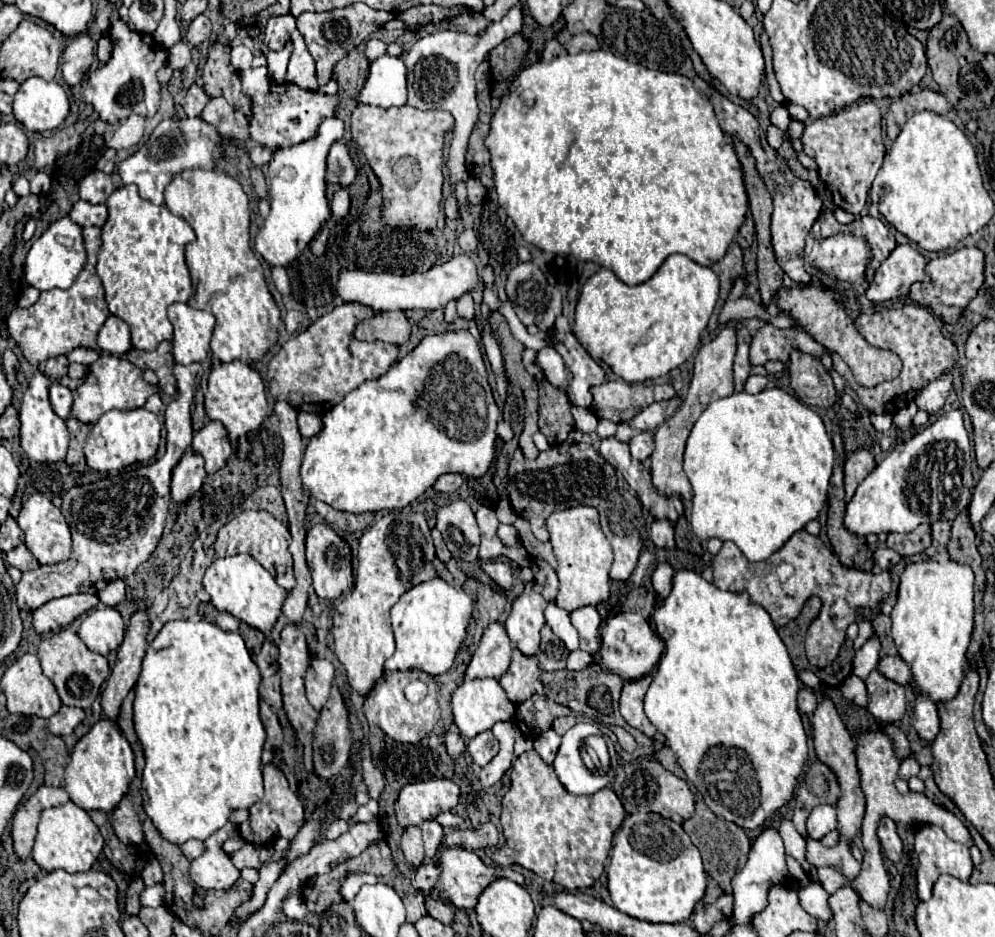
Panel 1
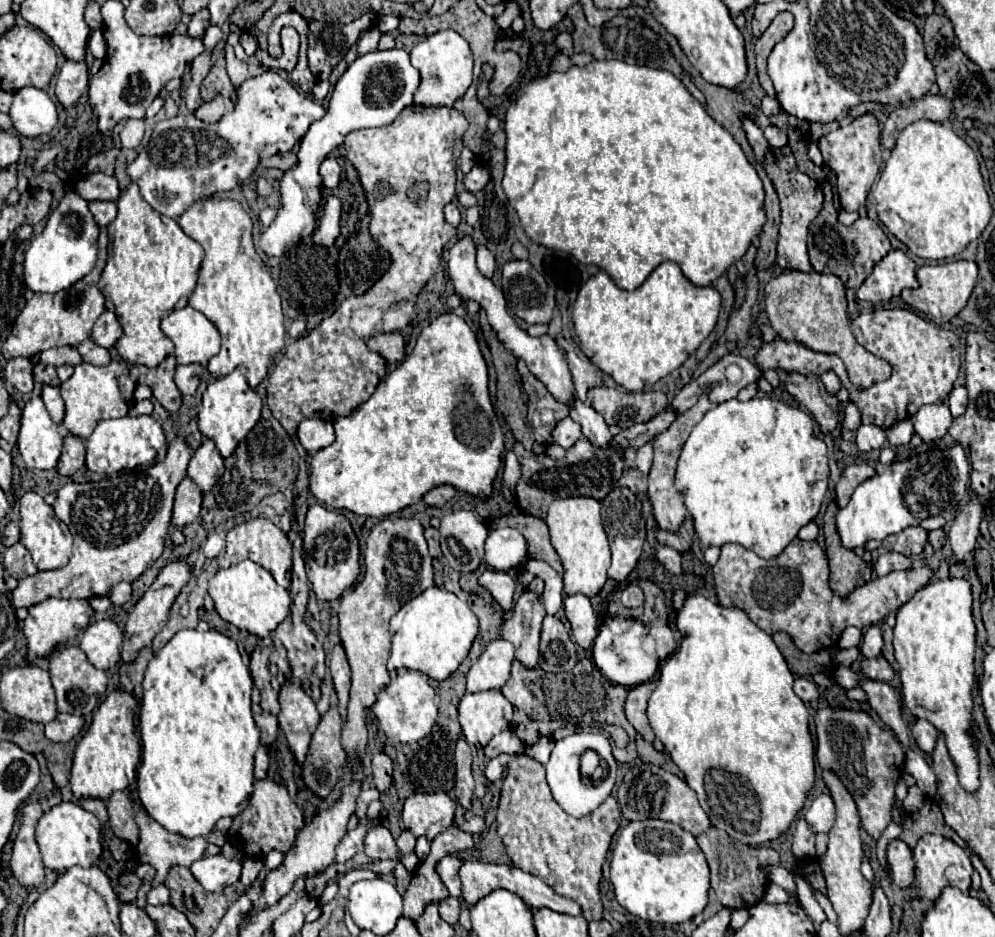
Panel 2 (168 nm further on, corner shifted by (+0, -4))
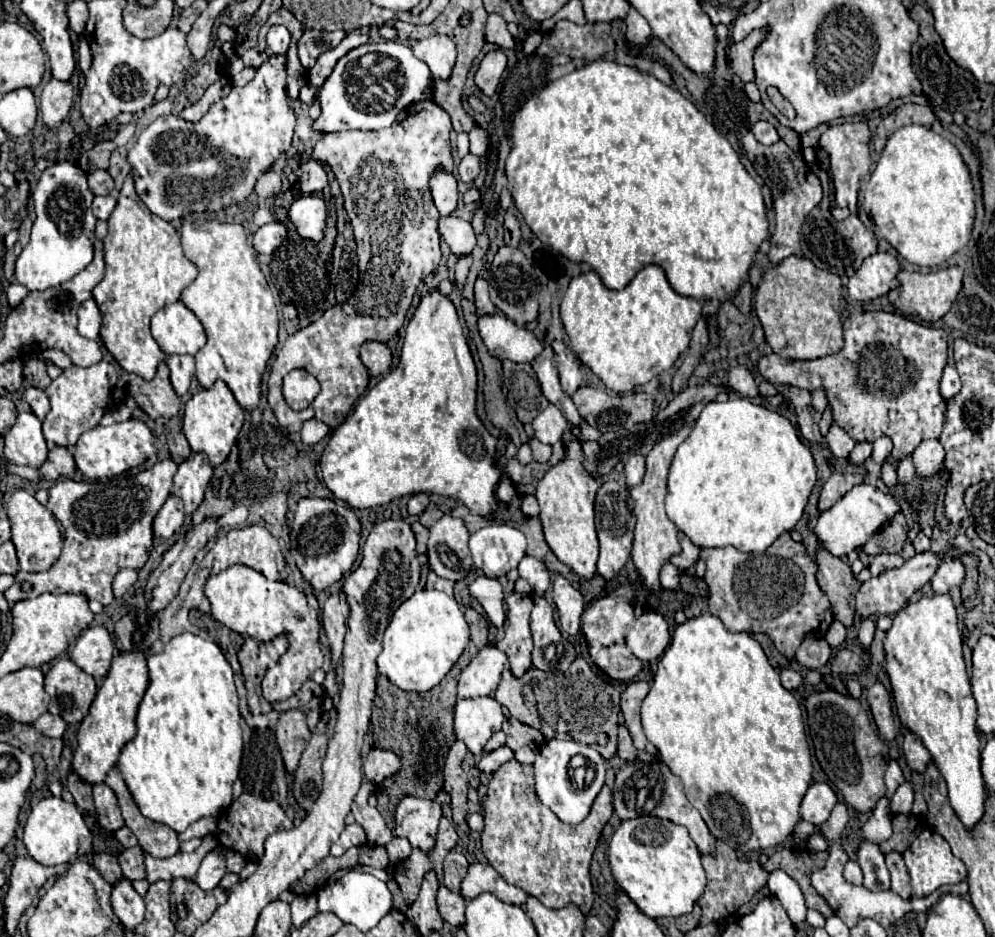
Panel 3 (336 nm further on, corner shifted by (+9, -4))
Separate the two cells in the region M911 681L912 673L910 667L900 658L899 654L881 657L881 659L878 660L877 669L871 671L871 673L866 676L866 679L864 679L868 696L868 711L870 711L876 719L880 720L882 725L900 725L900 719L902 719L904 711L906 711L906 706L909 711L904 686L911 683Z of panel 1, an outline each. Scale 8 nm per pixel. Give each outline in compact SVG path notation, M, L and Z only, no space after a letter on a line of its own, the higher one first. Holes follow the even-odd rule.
M899 654L881 657L881 659L878 660L877 671L881 673L881 675L884 675L886 679L895 681L898 685L905 686L912 681L910 667L900 658Z
M874 669L868 674L868 676L866 676L864 683L866 685L868 696L868 711L870 711L870 713L872 713L876 719L880 720L882 725L900 725L900 719L902 719L902 715L904 715L904 711L906 711L906 706L908 707L909 711L909 704L905 695L904 686L898 685L898 683L895 681L890 681L890 679L886 679L886 677L881 675L877 669Z

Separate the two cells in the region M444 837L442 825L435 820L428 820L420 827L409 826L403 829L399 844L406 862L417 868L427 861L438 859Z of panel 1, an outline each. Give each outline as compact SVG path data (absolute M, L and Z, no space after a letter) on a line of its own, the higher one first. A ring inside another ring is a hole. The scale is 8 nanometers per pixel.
M428 820L424 821L420 828L423 839L424 863L438 859L441 842L443 842L443 838L445 837L442 825L437 823L435 820Z
M409 826L403 829L401 841L399 841L406 862L413 868L420 867L424 863L423 839L419 826Z

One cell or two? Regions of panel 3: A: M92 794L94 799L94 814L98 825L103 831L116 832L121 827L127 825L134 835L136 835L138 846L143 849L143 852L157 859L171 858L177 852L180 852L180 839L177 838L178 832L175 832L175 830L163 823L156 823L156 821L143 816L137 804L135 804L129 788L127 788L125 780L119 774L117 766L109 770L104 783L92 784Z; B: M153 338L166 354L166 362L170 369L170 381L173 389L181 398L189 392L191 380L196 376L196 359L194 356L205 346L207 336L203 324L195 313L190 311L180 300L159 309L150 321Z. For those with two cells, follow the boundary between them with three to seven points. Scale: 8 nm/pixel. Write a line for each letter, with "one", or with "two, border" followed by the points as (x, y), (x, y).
A: two, border (104, 783), (114, 793), (125, 824)
B: two, border (166, 355), (170, 353), (186, 353), (193, 356)

